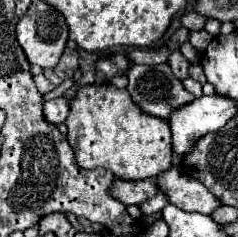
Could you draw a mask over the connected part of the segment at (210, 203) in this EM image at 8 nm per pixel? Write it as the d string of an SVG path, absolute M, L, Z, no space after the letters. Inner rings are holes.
M169 168L157 176L159 192L165 194L169 204L185 210L185 212L199 212L199 214L211 214L215 208L219 208L219 200L199 182L193 178L187 178L179 168Z

